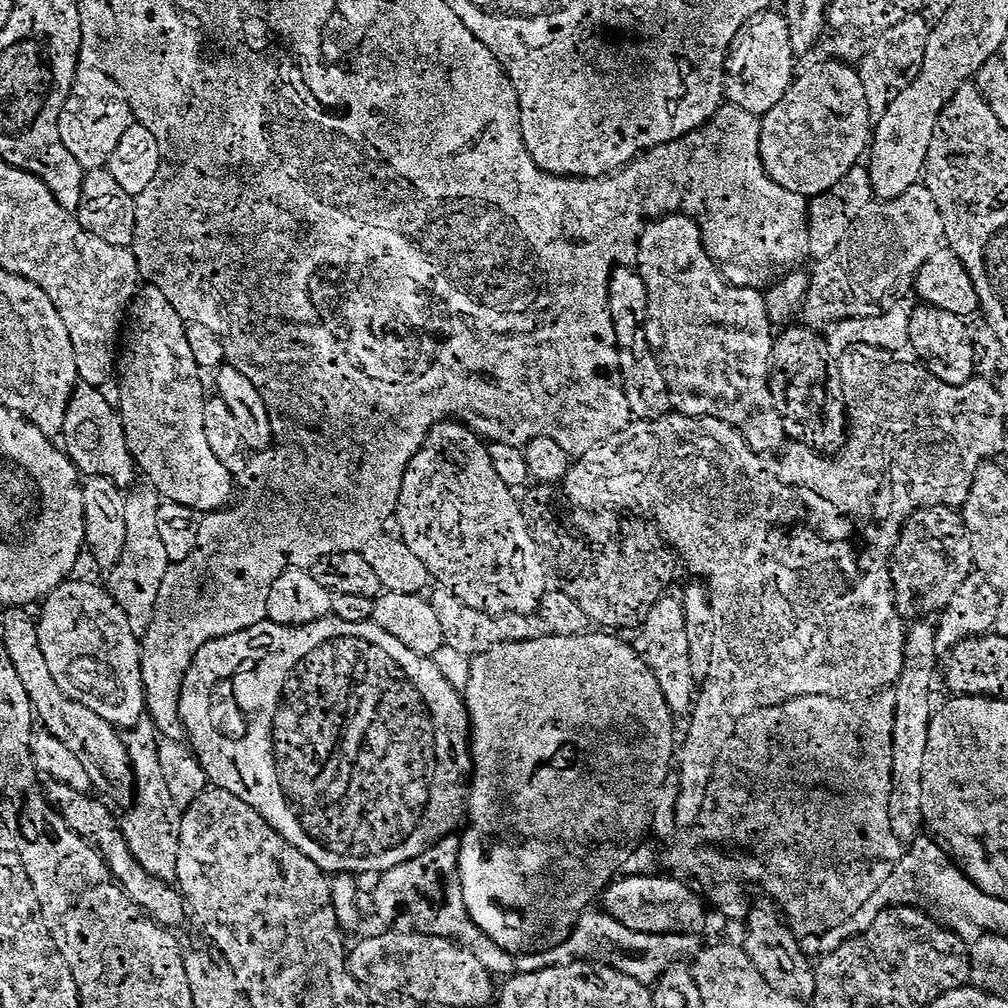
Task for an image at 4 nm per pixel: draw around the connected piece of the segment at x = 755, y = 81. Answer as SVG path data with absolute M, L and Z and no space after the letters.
M783 11L762 12L748 21L748 24L736 36L727 68L731 71L731 83L734 90L741 88L780 88L787 90L798 75L796 61L798 55L790 38L790 26Z

